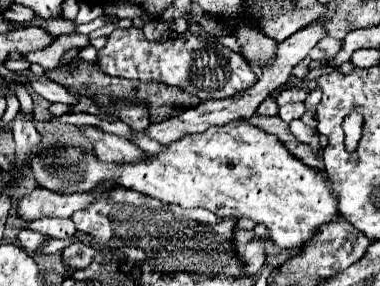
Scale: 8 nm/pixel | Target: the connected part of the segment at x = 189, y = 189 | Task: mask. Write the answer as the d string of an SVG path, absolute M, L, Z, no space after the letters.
M243 120L229 122L223 126L213 126L211 130L205 130L203 134L191 134L181 138L179 142L173 142L163 148L163 152L149 156L147 160L141 160L137 164L101 164L93 154L83 152L79 148L67 148L67 150L51 150L43 152L33 158L31 170L39 186L49 188L59 194L73 194L73 192L91 192L97 184L105 182L109 186L121 184L123 188L131 188L137 192L143 192L147 196L153 196L161 202L179 204L183 208L207 208L213 214L219 214L219 218L253 218L257 222L263 222L267 226L267 240L273 242L281 250L293 250L299 252L303 246L319 234L319 226L327 222L335 222L341 218L337 208L337 198L331 186L331 180L321 170L315 170L307 164L303 164L299 158L295 158L277 136L267 134L259 130L257 126L251 126Z

